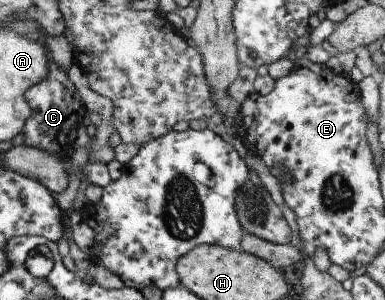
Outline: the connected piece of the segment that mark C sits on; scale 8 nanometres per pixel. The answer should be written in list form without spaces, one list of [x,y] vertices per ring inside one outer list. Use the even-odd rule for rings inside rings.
[[[49,54],[48,75],[24,93],[24,101],[28,103],[32,113],[28,115],[28,119],[21,129],[21,133],[24,135],[23,145],[36,147],[50,155],[58,155],[66,167],[70,163],[70,154],[74,150],[68,141],[68,133],[81,123],[81,118],[84,116],[83,103],[67,75],[68,71],[61,69],[51,61]]]

